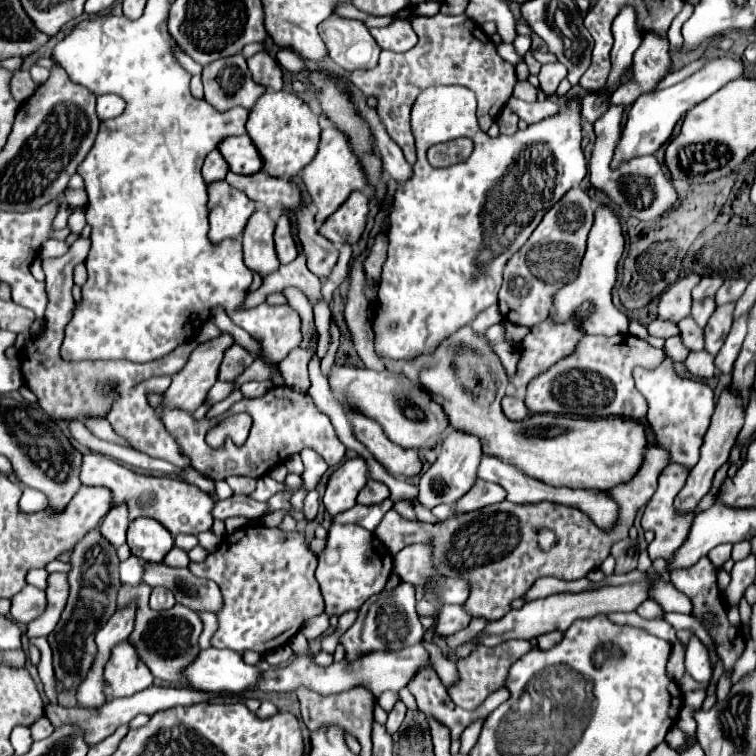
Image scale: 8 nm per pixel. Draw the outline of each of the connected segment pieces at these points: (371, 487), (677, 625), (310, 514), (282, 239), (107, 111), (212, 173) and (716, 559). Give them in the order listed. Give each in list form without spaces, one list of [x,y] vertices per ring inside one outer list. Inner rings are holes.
[[[369,480],[365,484],[365,488],[359,492],[357,502],[359,504],[377,504],[377,502],[383,502],[387,498],[389,498],[389,488],[377,480]]]
[[[665,612],[663,620],[669,622],[676,631],[682,629],[691,629],[693,633],[706,645],[709,650],[715,651],[715,646],[711,638],[709,638],[707,631],[697,618],[690,614],[682,614],[679,612]]]
[[[315,490],[307,492],[305,496],[305,506],[303,506],[303,514],[305,518],[311,522],[315,516],[317,516],[317,510],[319,510],[319,494]]]
[[[283,212],[277,222],[275,246],[277,246],[277,256],[281,264],[289,264],[297,258],[297,244],[293,240],[293,224],[291,224],[289,212]]]
[[[105,94],[97,98],[97,116],[101,122],[109,118],[117,118],[123,110],[125,110],[125,102],[115,94]]]
[[[217,150],[207,154],[207,158],[203,162],[203,178],[205,178],[207,184],[215,182],[215,180],[223,180],[227,170],[229,170],[229,166],[227,166],[227,162],[221,158],[221,154]]]
[[[723,544],[723,546],[715,546],[711,552],[709,552],[709,560],[713,562],[713,566],[721,568],[723,562],[729,560],[729,552],[731,552],[731,544]]]

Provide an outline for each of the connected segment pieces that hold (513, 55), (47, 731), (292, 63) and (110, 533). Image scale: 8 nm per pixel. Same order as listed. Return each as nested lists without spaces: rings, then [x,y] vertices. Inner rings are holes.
[[[499,44],[499,46],[497,46],[497,50],[499,50],[501,58],[505,58],[507,62],[511,62],[513,66],[515,66],[515,64],[521,60],[521,56],[517,56],[517,52],[515,52],[513,44]]]
[[[43,715],[30,727],[31,736],[34,741],[40,741],[52,734],[54,727],[51,724],[50,720]]]
[[[287,48],[279,50],[279,54],[277,54],[277,62],[279,62],[285,70],[289,70],[289,72],[293,72],[293,74],[297,74],[297,72],[305,72],[305,70],[307,70],[303,58],[301,58],[299,54],[295,54],[293,50],[287,50]]]
[[[115,504],[109,514],[105,516],[103,524],[101,524],[101,534],[105,534],[105,538],[113,544],[113,546],[121,546],[125,544],[125,532],[129,526],[129,512],[127,512],[127,504]]]

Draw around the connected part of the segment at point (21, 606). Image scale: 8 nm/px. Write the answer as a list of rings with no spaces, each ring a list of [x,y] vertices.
[[[27,584],[25,590],[15,594],[11,602],[13,602],[11,604],[11,618],[15,622],[29,624],[29,622],[33,622],[35,618],[39,618],[45,612],[47,596],[45,596],[43,590]]]

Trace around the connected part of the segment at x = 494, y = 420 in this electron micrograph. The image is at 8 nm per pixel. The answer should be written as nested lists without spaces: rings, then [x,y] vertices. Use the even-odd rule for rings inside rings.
[[[447,340],[433,356],[415,358],[415,362],[439,362],[419,372],[419,384],[425,386],[425,390],[429,390],[429,394],[441,402],[441,406],[445,406],[453,428],[461,428],[481,438],[485,454],[501,458],[503,462],[509,462],[521,468],[525,474],[551,486],[609,490],[637,476],[649,446],[647,428],[639,420],[617,416],[599,420],[573,420],[555,414],[533,414],[527,420],[511,422],[501,412],[499,404],[499,394],[503,394],[503,388],[507,388],[507,374],[501,362],[493,354],[493,380],[497,390],[491,400],[481,400],[479,396],[469,394],[455,374],[453,356],[459,352],[459,346],[455,344],[457,342]]]

